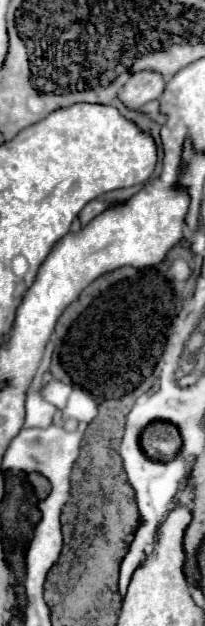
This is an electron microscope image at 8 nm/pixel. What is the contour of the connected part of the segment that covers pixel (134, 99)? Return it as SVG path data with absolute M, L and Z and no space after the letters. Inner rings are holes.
M137 72L123 86L119 100L123 102L125 108L139 110L147 102L157 100L163 94L163 88L165 88L165 78L159 76L157 72Z

